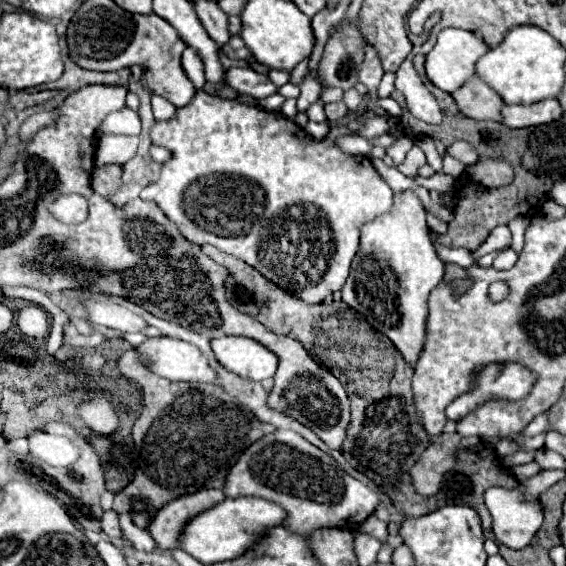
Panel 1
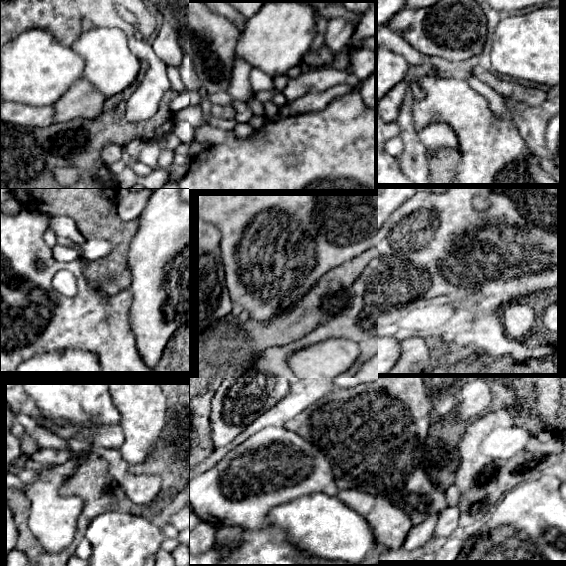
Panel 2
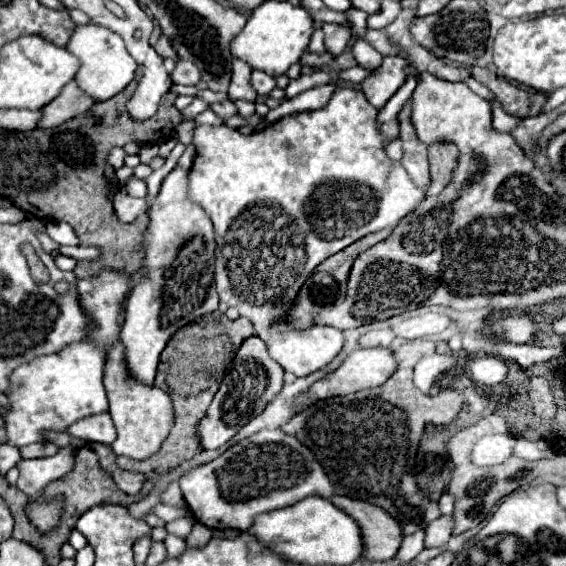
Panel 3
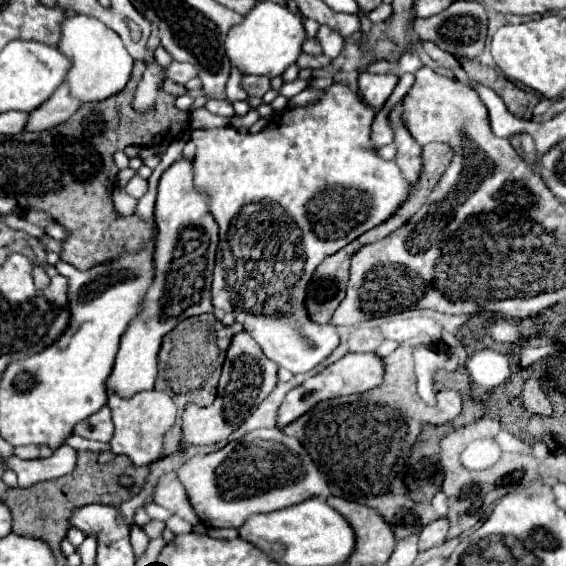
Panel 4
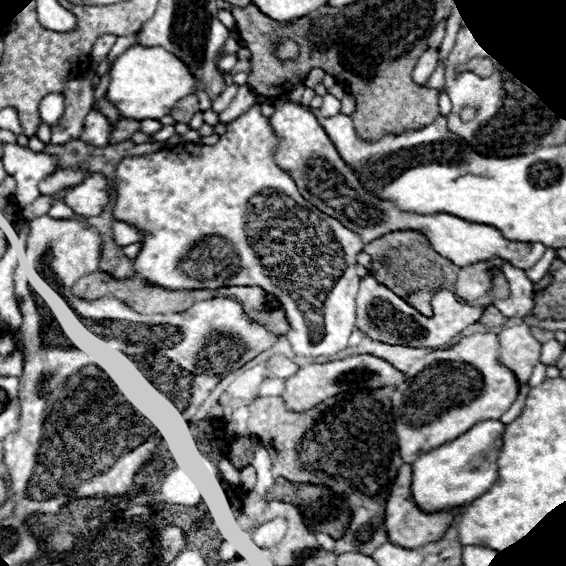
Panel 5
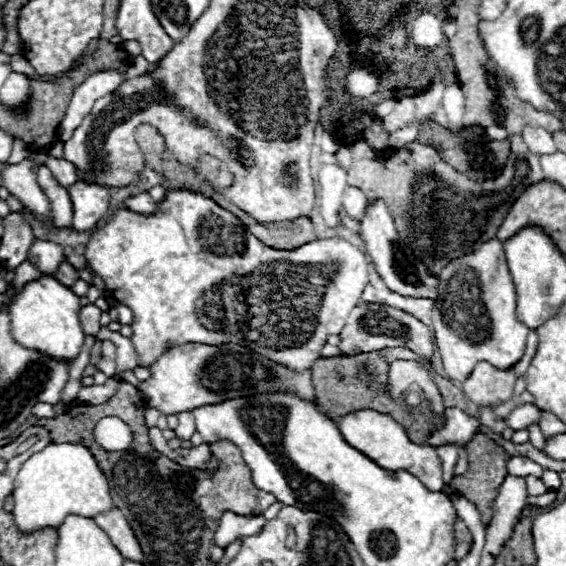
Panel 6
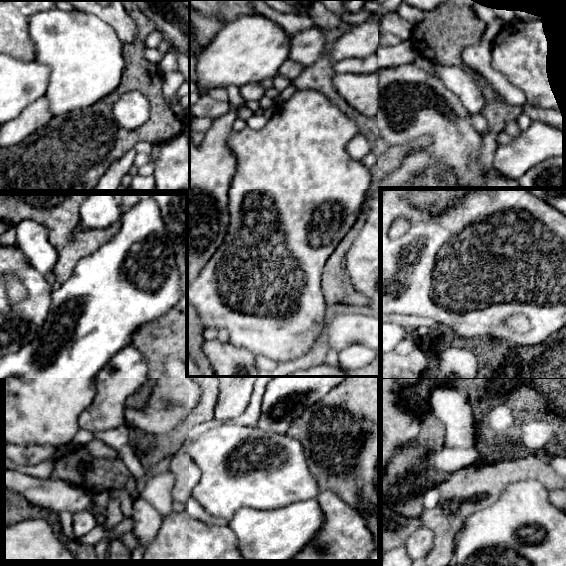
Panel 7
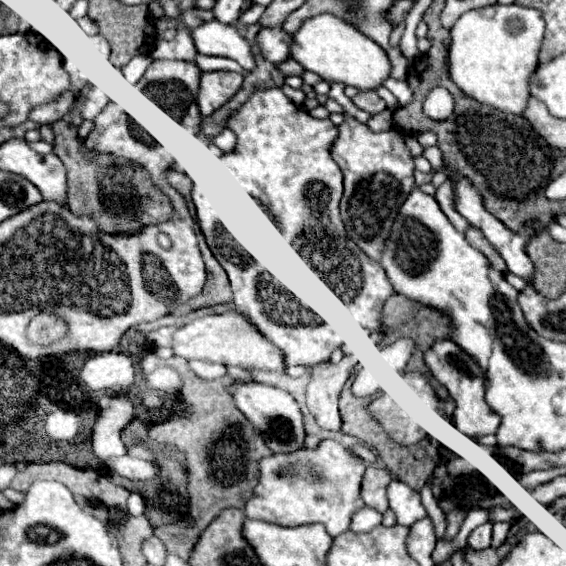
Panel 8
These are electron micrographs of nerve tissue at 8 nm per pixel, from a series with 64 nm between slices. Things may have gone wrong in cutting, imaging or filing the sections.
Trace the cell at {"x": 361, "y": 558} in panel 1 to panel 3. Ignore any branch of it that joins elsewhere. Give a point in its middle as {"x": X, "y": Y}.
{"x": 200, "y": 537}

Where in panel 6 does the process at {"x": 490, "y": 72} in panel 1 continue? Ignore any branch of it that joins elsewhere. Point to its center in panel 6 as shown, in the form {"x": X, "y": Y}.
{"x": 84, "y": 555}

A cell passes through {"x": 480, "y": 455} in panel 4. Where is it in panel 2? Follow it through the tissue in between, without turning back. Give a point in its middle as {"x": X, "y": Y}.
{"x": 504, "y": 443}

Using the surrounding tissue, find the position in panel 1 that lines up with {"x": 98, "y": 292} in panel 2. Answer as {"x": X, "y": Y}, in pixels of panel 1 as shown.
{"x": 467, "y": 299}

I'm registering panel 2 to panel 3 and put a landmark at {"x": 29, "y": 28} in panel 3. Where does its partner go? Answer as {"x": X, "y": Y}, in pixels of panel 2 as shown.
{"x": 29, "y": 27}

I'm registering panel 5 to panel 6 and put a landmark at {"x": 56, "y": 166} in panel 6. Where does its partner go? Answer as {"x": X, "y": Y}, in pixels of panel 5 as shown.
{"x": 44, "y": 198}

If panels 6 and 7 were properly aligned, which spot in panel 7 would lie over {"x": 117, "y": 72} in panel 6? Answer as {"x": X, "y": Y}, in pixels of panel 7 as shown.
{"x": 492, "y": 117}

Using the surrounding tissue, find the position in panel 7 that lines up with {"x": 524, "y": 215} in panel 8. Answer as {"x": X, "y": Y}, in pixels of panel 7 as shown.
{"x": 39, "y": 223}

